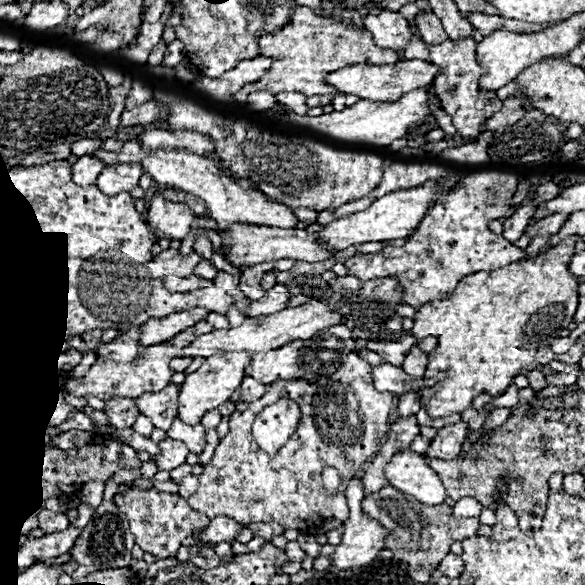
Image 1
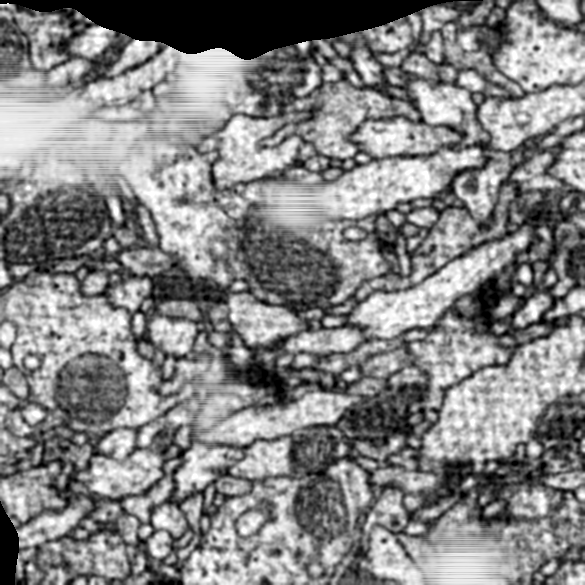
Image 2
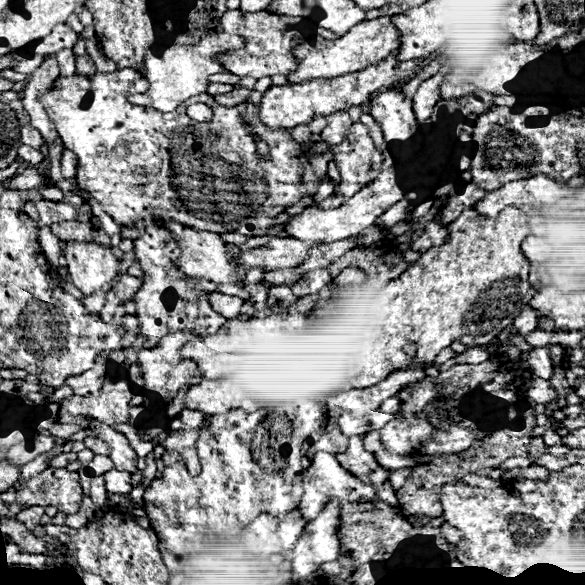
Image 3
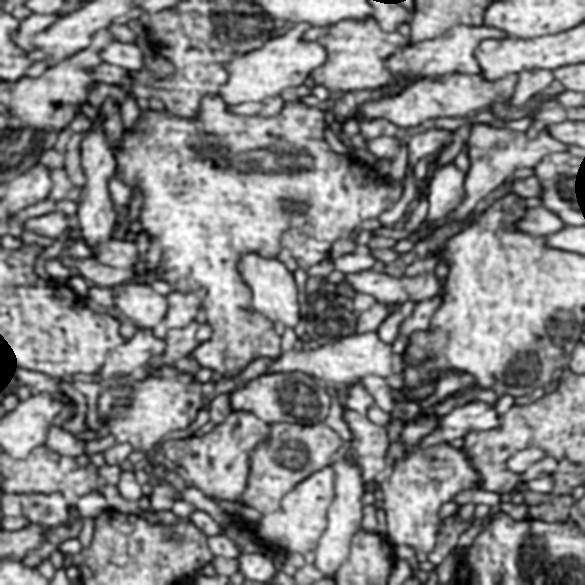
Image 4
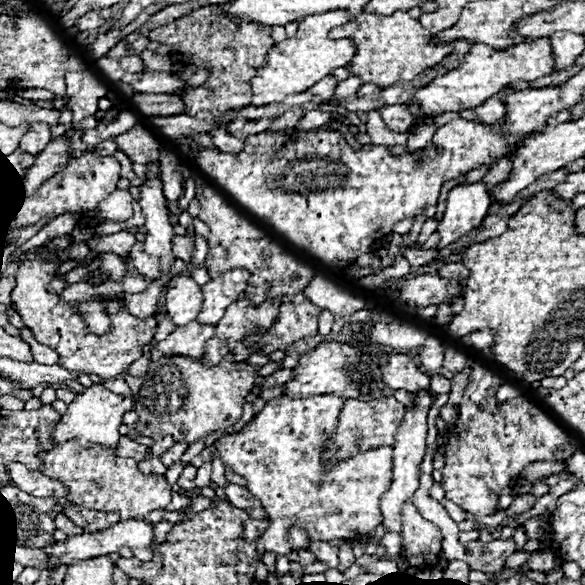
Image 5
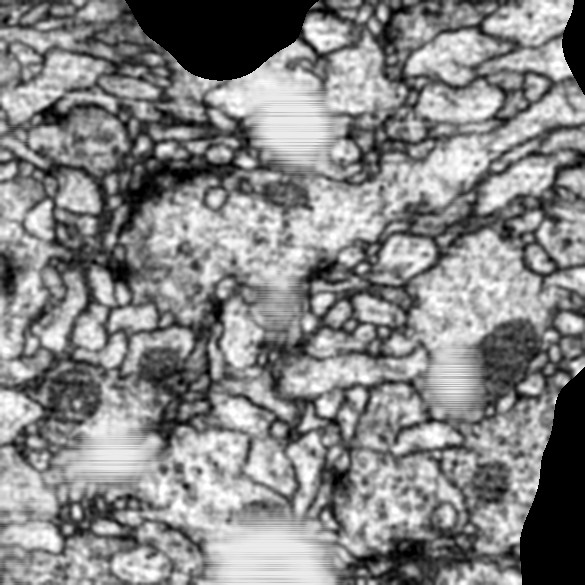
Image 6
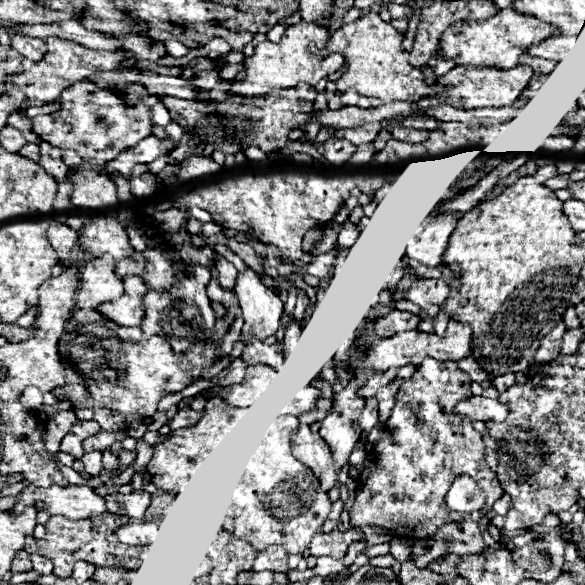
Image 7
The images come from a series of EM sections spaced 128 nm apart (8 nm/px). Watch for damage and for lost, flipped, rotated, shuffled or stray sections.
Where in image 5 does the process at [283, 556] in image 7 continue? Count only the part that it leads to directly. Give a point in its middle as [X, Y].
[325, 552]

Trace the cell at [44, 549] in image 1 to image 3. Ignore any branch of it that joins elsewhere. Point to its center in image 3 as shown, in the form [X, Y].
[21, 537]

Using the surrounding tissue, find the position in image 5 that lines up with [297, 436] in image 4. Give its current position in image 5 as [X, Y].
[353, 413]

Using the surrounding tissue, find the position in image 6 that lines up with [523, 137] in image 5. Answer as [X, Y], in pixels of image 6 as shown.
[463, 177]

